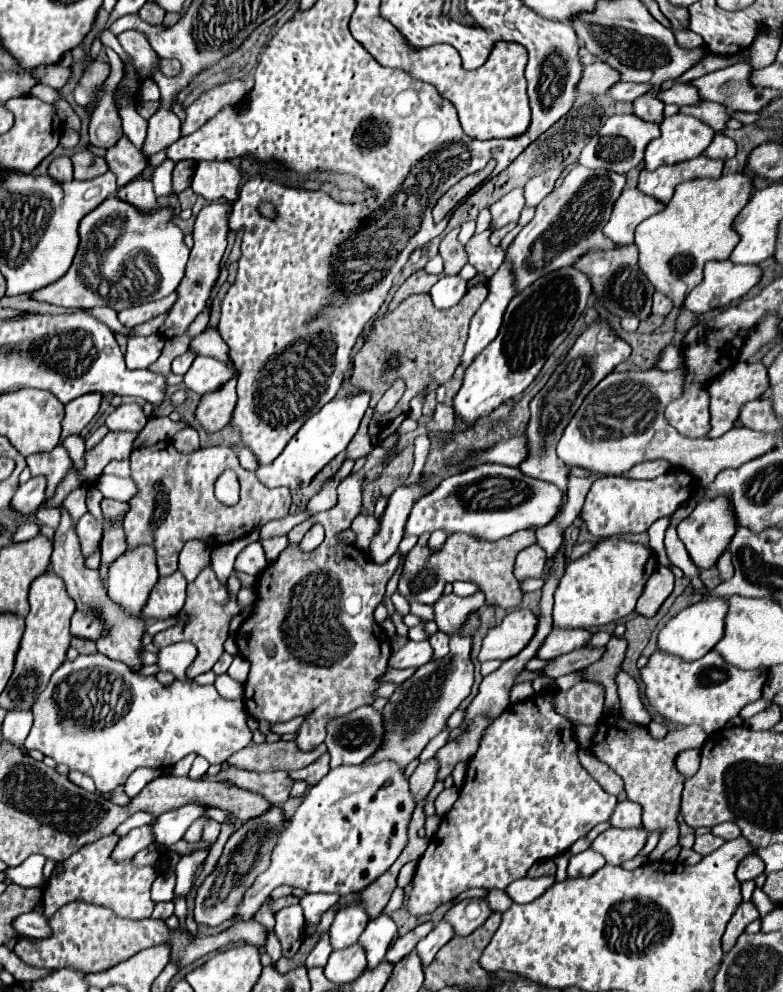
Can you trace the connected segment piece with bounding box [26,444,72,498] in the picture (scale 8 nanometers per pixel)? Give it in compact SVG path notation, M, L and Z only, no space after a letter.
M58 444L52 452L40 452L40 454L30 454L26 458L28 468L32 470L32 476L44 474L48 478L48 488L46 488L46 498L54 494L54 488L60 484L60 478L64 478L66 470L72 466L72 460L68 452Z

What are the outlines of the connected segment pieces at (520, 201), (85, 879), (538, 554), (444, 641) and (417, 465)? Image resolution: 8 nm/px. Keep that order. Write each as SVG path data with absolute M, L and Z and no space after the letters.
M514 188L512 192L508 192L506 196L502 196L498 202L494 202L490 206L490 214L492 214L492 222L490 228L498 230L510 222L516 222L522 208L524 208L524 196L522 196L522 188Z
M110 834L106 838L100 838L88 846L82 846L72 858L64 860L54 868L50 882L44 888L42 902L44 902L44 914L52 916L60 906L68 902L88 902L96 906L104 906L112 910L120 918L130 918L130 920L142 920L152 914L154 902L150 900L150 886L154 878L158 876L152 866L144 868L134 868L130 862L112 862L110 860L110 850L118 842L118 836Z
M532 544L518 554L514 576L518 582L526 578L540 578L544 572L544 566L546 566L546 552L538 544Z
M438 630L434 636L430 636L430 644L434 648L434 654L436 658L442 658L448 654L448 644L450 644L450 636L442 630Z
M421 435L415 439L414 442L414 465L411 470L408 480L404 485L409 486L410 484L416 483L423 473L423 468L426 463L431 442L428 435Z

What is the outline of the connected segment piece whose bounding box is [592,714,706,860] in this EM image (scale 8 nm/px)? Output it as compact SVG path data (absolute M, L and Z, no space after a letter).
M602 716L598 722L598 730L592 738L592 752L606 762L618 776L624 780L624 790L630 800L642 806L642 826L648 832L660 832L660 842L652 850L650 860L662 860L664 852L678 844L678 814L680 814L680 800L682 800L682 786L684 778L678 774L674 760L680 752L688 748L700 748L706 740L704 730L698 726L686 726L678 730L670 730L666 738L654 740L646 726L630 724L616 716Z

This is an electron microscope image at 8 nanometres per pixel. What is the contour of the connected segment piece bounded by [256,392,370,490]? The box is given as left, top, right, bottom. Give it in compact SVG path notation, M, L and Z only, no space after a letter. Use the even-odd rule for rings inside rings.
M362 392L358 396L336 396L334 400L330 400L320 412L316 412L296 434L294 438L286 444L286 448L282 450L282 454L268 466L260 466L256 470L256 478L268 486L268 488L278 488L278 486L286 486L290 490L294 488L302 488L308 486L312 482L312 478L340 452L344 452L344 448L348 446L348 442L352 440L352 436L358 430L358 424L368 408L370 402L370 394Z

